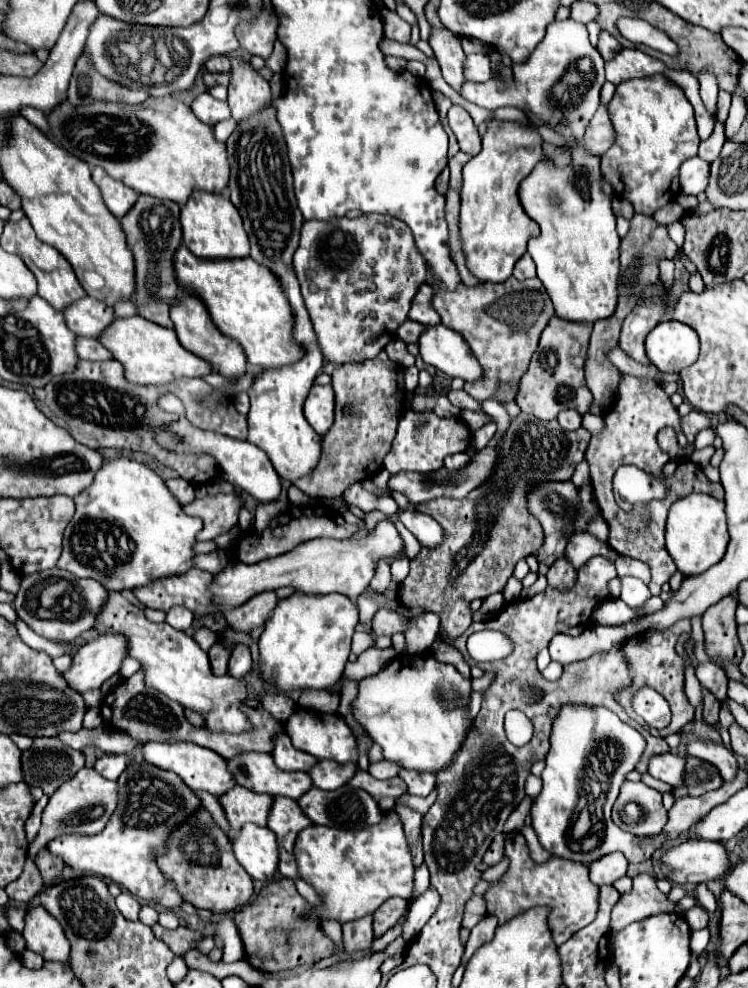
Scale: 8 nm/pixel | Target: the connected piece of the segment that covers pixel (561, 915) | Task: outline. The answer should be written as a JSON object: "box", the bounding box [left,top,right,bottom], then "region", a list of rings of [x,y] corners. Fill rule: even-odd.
{"box":[485,831,599,945],"region":[[[519,831],[505,835],[505,855],[511,861],[507,873],[503,875],[503,879],[499,883],[495,883],[485,893],[487,913],[497,917],[499,923],[509,921],[515,915],[519,915],[535,905],[547,905],[547,907],[551,907],[549,925],[553,931],[553,941],[557,945],[563,945],[579,929],[587,927],[595,919],[597,905],[599,905],[599,887],[591,883],[589,869],[583,863],[567,861],[561,857],[551,857],[543,865],[531,863],[527,843]],[[531,901],[539,901],[539,903],[531,903]]]}

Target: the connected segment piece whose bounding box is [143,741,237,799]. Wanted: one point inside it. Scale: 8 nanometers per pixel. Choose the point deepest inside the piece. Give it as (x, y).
(203, 770)

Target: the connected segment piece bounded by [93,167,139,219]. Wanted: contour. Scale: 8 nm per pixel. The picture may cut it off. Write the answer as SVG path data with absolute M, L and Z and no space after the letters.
M95 167L95 169L93 169L93 181L95 181L97 187L101 189L101 195L103 195L105 205L109 207L109 211L111 211L117 219L121 219L121 217L135 205L135 201L137 201L137 197L139 197L131 187L119 183L119 181L115 181L115 179L111 179L101 167Z

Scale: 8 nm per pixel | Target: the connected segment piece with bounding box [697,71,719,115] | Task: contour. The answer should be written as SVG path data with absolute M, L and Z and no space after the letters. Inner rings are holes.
M703 71L701 75L697 75L697 81L699 81L699 87L701 87L701 99L705 101L707 109L711 111L711 115L715 115L715 105L717 105L717 91L719 91L715 75L713 75L713 73L711 73L711 75L709 75L709 73L705 75L705 71Z

